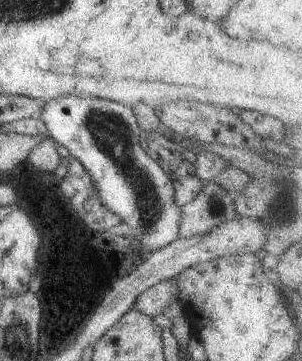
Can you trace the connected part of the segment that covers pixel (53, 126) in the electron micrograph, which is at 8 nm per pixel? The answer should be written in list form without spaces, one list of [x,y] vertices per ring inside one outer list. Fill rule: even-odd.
[[[60,95],[56,99],[45,102],[40,119],[44,122],[50,137],[60,145],[64,145],[71,157],[80,161],[90,173],[102,203],[119,214],[124,225],[128,225],[126,235],[140,245],[140,255],[145,257],[178,238],[182,213],[180,213],[181,207],[178,207],[174,201],[173,179],[143,148],[140,141],[141,129],[138,127],[132,108],[115,101],[96,99],[96,97]]]

